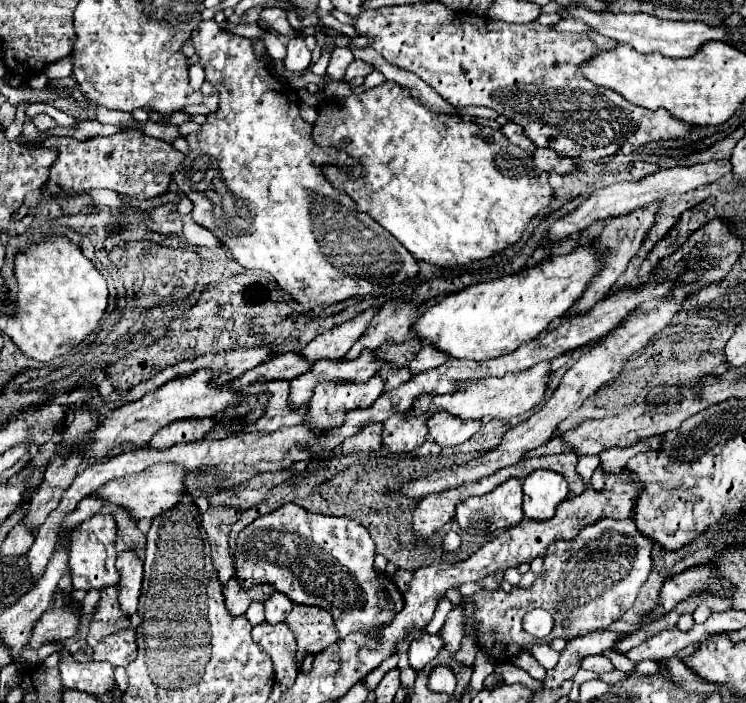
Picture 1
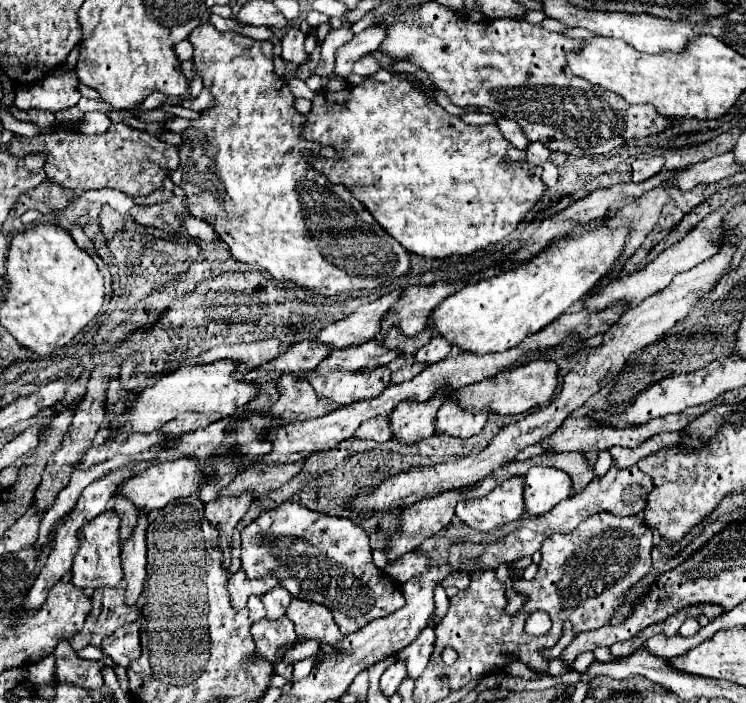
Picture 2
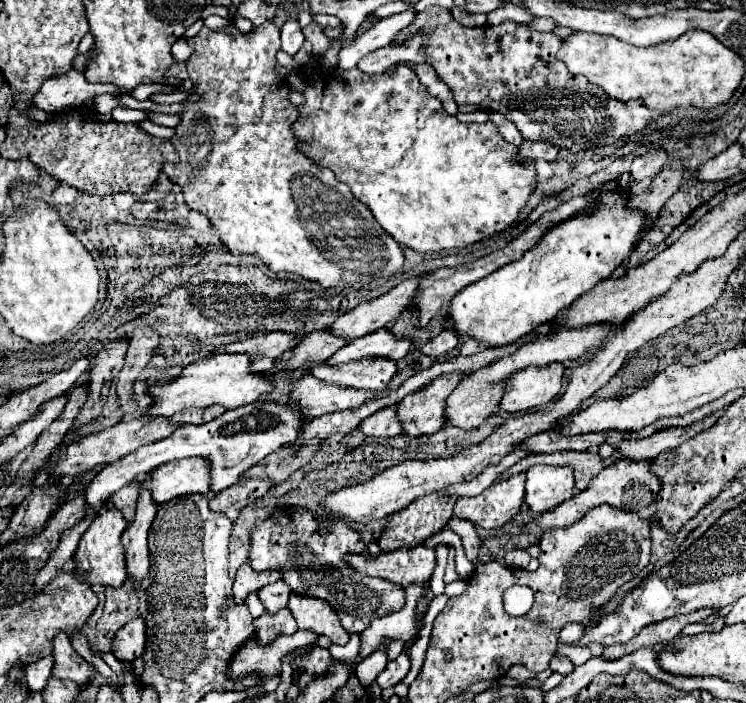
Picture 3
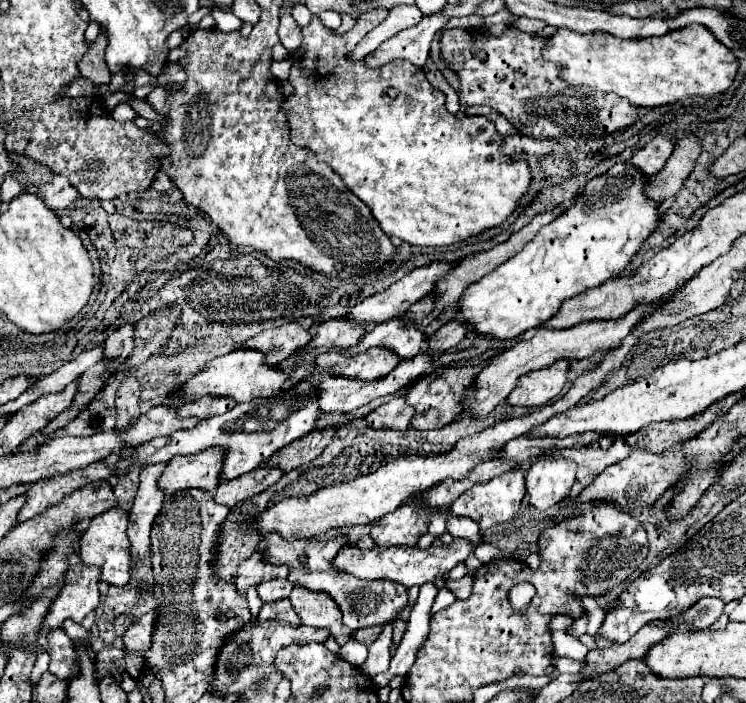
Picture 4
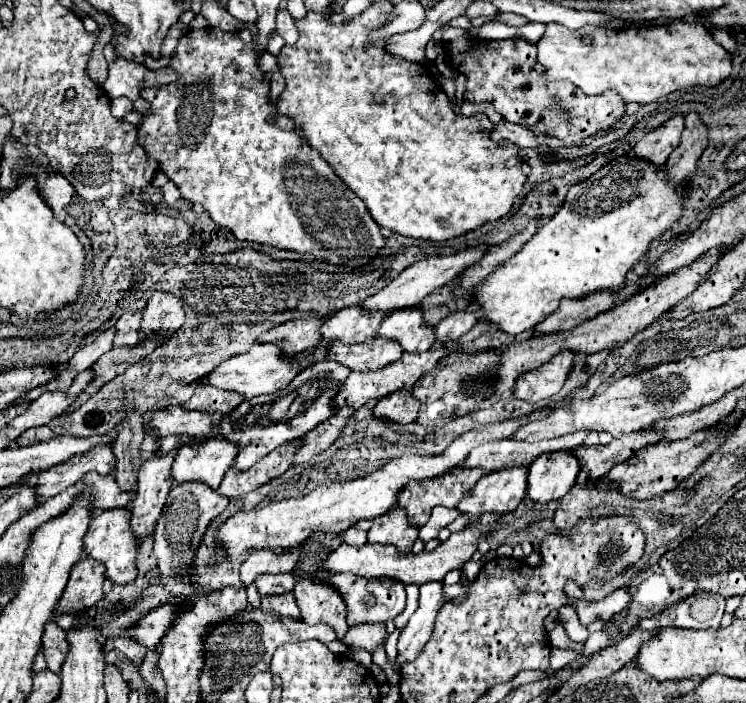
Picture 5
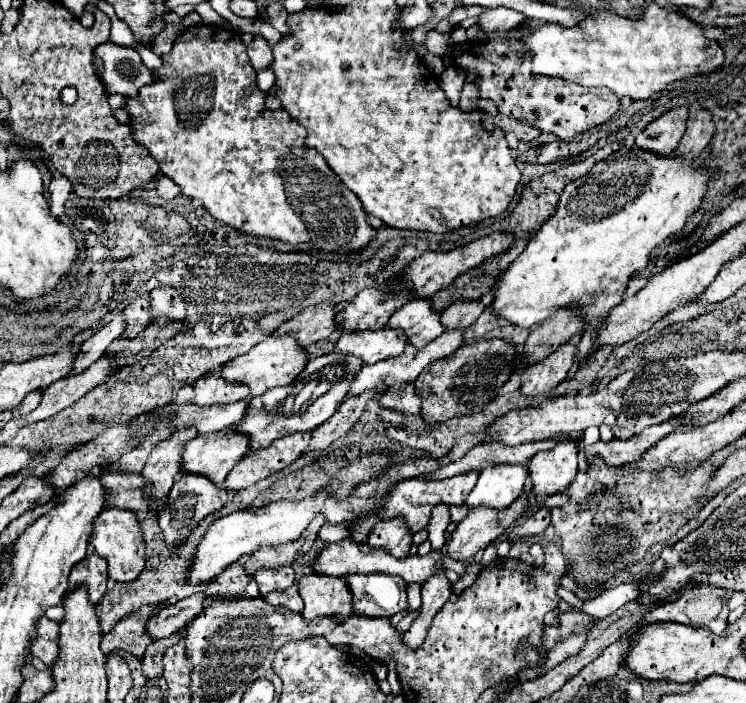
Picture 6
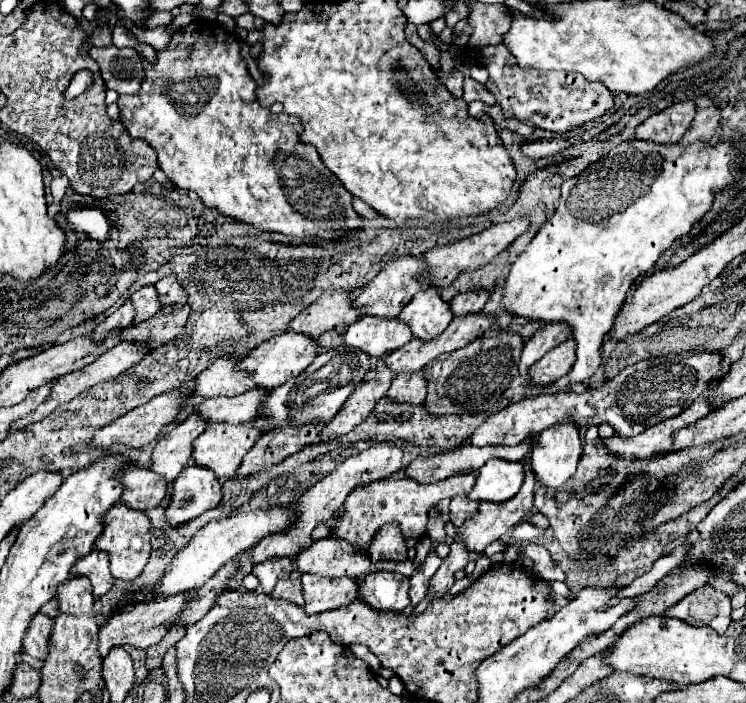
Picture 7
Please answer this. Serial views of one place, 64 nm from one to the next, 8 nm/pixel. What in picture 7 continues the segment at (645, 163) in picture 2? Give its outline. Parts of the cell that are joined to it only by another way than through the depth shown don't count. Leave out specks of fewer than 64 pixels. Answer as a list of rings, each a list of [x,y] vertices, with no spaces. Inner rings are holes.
[[[694,100],[672,104],[656,114],[652,114],[650,118],[646,118],[642,124],[638,124],[636,138],[654,140],[660,144],[678,142],[678,140],[682,140],[684,132],[688,130],[690,122],[694,120],[694,114],[696,114]]]

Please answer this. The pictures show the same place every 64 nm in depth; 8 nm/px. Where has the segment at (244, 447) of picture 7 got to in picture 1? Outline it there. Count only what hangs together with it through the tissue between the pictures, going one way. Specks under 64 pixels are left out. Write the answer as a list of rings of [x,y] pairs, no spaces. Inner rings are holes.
[[[154,464],[138,474],[110,480],[100,488],[98,496],[128,508],[136,520],[154,518],[184,498],[184,468],[180,468],[180,464]]]

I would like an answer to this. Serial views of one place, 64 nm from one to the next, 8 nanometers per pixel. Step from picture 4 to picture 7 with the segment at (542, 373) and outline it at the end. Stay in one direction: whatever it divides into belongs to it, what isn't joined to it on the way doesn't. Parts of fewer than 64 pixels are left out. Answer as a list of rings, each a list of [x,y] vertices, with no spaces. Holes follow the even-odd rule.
[[[568,338],[550,352],[546,352],[532,368],[530,378],[536,386],[546,386],[566,376],[576,362],[576,340]]]

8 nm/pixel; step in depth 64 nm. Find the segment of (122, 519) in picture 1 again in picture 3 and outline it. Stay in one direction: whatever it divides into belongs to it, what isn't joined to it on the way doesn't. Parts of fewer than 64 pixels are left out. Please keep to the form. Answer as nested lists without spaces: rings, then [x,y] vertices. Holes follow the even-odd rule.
[[[132,480],[126,486],[122,486],[118,492],[112,494],[112,504],[124,514],[124,518],[130,522],[134,518],[134,510],[136,510],[136,500],[138,500],[138,490],[140,490],[140,482]]]

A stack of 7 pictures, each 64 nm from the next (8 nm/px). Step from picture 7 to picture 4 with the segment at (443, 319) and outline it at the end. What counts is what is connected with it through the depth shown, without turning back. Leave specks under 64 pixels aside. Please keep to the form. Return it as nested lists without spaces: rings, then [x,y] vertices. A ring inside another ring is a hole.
[[[402,318],[390,320],[388,324],[376,324],[366,332],[366,336],[344,354],[358,354],[372,346],[386,346],[394,350],[400,358],[412,358],[420,352],[426,352],[428,336],[420,332],[412,322],[404,322]]]

